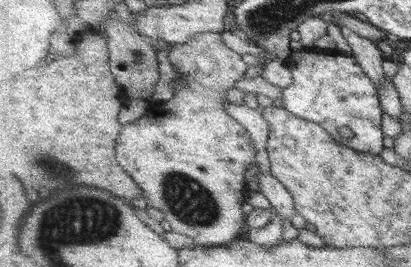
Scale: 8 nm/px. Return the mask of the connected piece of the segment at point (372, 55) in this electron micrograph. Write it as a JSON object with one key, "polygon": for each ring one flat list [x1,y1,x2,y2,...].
{"polygon":[[343,26,342,30,352,47,352,55,360,61,365,72,375,80,375,84,379,88,383,88,383,82,387,78,387,74,383,70,383,62,387,59,387,55,383,53,383,50,379,50,376,41,365,38,347,26]]}

